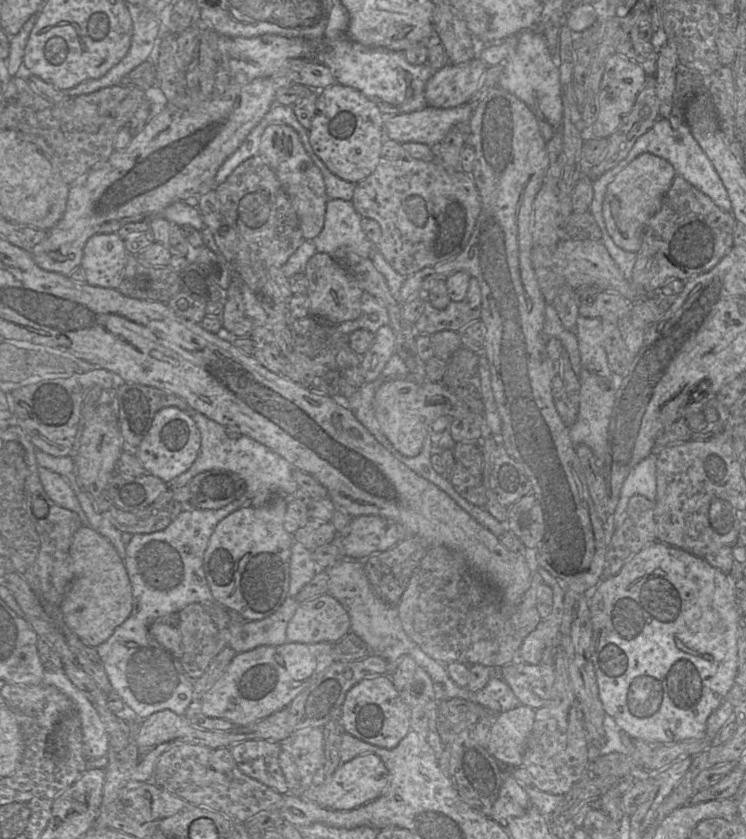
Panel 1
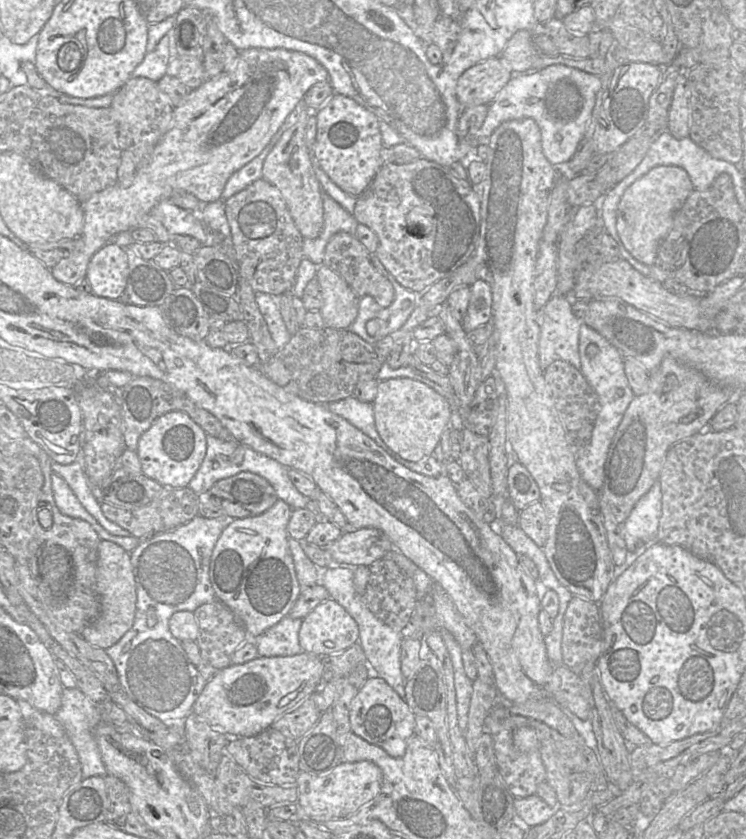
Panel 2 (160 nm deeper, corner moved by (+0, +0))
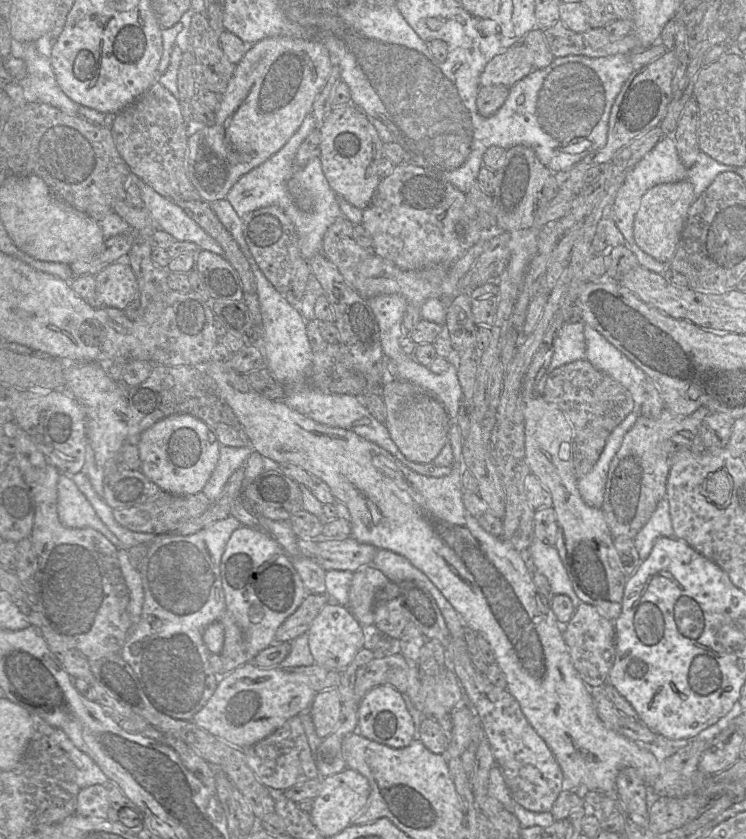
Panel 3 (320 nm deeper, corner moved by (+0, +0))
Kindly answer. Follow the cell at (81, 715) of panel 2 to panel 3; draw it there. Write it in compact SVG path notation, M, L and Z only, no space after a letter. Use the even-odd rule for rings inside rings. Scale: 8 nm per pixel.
M54 729L54 735L75 766L76 782L80 789L96 784L104 785L109 780L91 757L79 750L63 730Z

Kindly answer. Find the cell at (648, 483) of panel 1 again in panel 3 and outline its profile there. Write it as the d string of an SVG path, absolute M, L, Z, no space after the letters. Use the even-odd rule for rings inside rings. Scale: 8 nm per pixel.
M666 498L658 503L651 518L633 539L640 561L644 561L649 556L654 542L662 536L674 537L669 503Z

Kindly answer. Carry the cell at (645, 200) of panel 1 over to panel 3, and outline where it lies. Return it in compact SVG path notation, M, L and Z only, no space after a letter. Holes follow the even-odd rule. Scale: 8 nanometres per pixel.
M688 180L650 188L643 195L634 219L633 236L639 248L657 261L669 263L679 243L689 207L695 199L693 185Z

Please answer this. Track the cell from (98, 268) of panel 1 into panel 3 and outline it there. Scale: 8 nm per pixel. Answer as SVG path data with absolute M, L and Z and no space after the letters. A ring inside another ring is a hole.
M119 260L96 276L96 292L105 306L125 310L138 295L137 278L127 261Z

